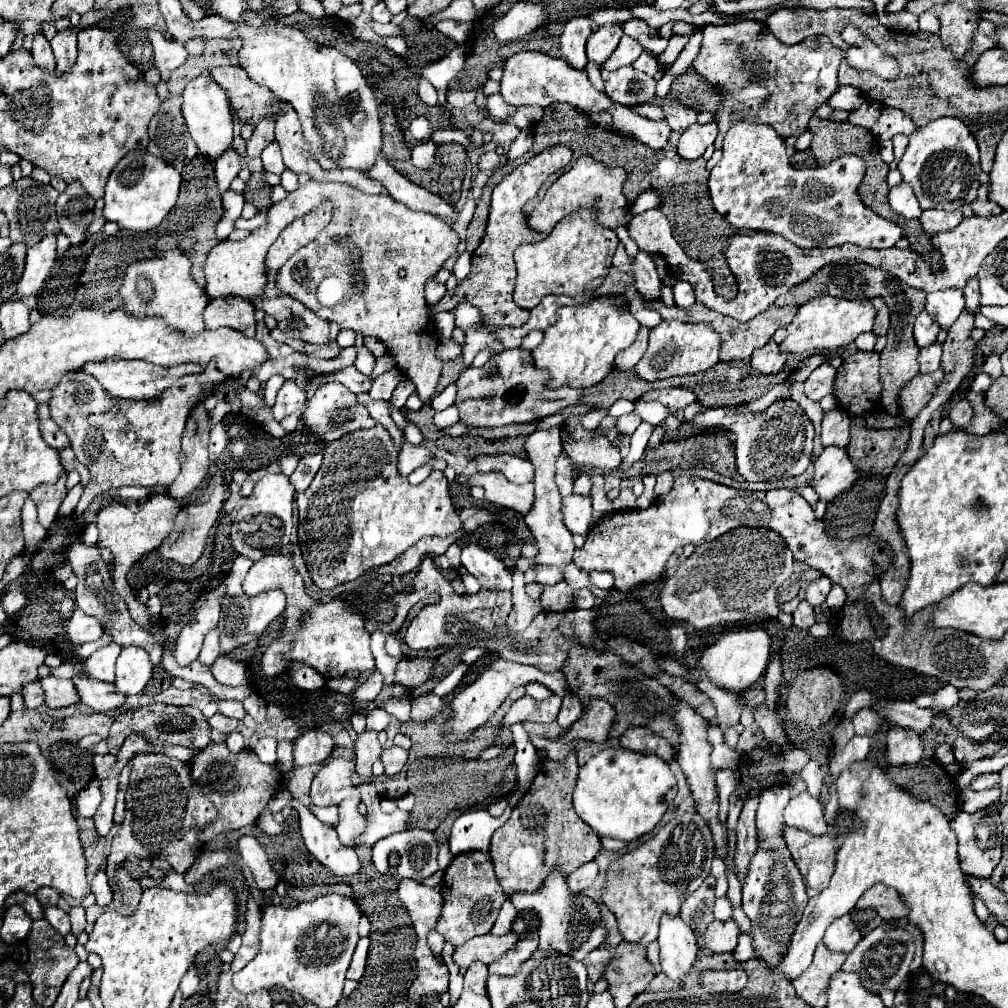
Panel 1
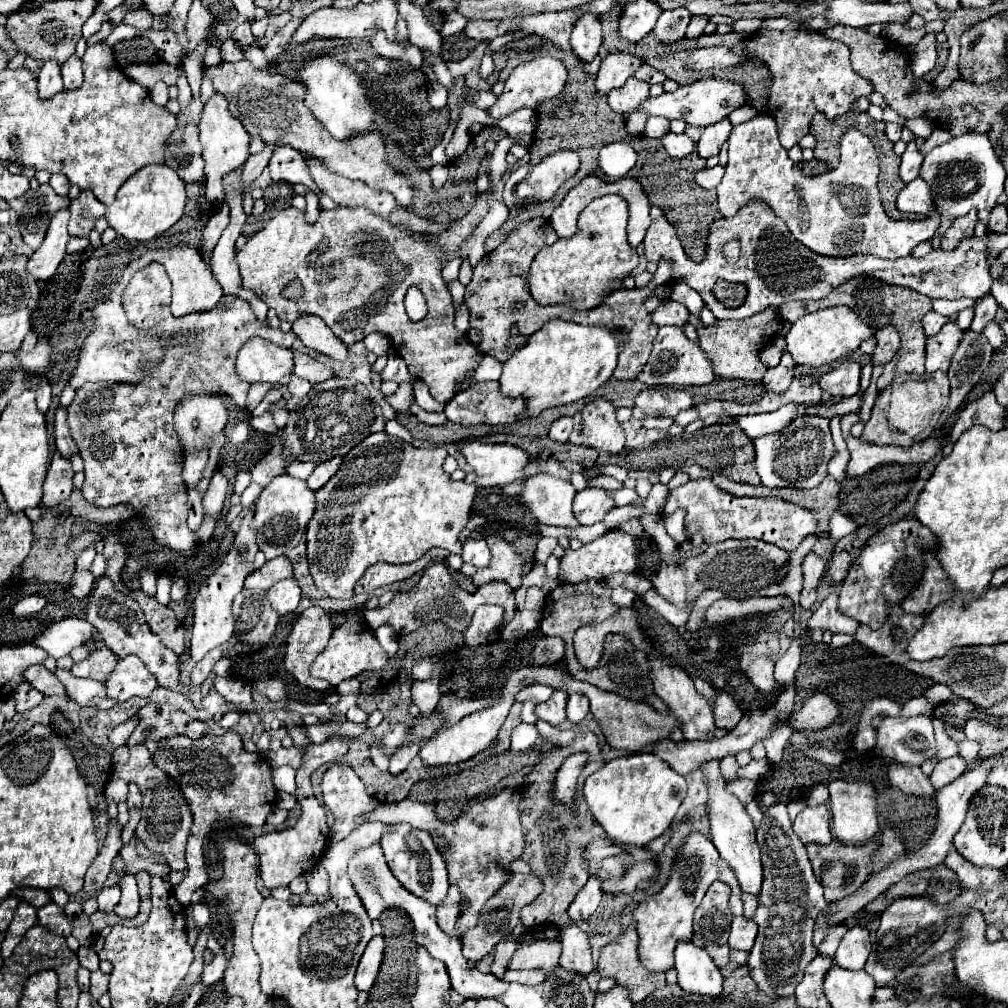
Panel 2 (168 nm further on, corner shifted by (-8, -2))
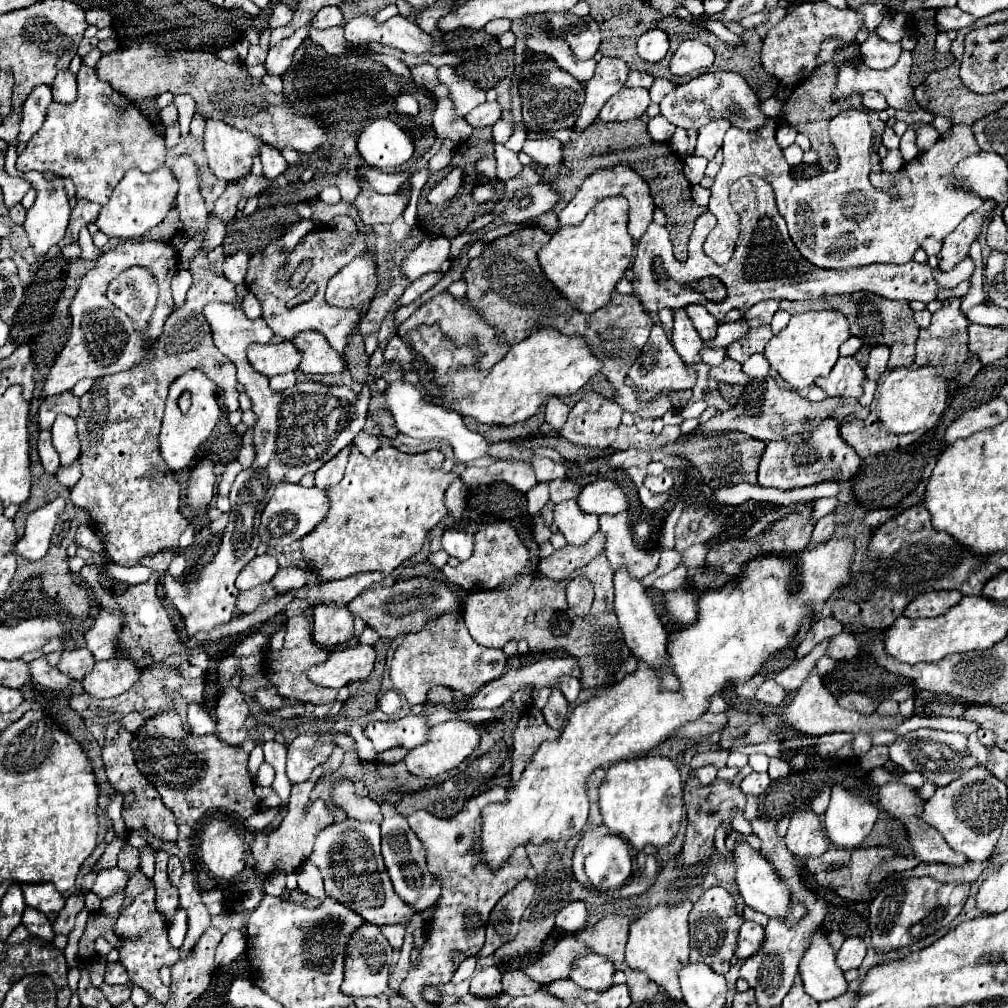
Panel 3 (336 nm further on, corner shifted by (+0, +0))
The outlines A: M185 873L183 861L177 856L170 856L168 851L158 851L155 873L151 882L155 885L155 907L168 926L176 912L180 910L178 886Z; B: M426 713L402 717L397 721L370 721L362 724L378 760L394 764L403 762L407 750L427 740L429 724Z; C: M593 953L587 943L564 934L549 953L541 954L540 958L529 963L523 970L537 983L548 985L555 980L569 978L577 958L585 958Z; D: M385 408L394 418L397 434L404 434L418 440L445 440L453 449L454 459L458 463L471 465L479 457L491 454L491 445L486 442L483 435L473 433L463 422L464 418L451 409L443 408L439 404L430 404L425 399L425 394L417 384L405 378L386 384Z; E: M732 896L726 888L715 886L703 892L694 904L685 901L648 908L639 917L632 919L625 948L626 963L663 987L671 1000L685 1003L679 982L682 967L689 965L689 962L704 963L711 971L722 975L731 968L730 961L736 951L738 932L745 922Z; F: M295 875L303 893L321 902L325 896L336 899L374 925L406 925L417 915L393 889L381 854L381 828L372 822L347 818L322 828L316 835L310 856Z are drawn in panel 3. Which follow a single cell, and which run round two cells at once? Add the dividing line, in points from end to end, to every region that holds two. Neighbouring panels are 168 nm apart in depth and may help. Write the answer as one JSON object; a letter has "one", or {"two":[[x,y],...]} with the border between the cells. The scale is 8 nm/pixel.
{"A":{"two":[[170,856],[167,860],[166,871],[169,882],[176,888]]},"B":{"two":[[406,750],[401,746],[392,746],[378,754]]},"C":"one","D":"one","E":{"two":[[693,904],[688,914],[689,961]]},"F":{"two":[[306,862],[311,862],[320,871],[325,895]]}}

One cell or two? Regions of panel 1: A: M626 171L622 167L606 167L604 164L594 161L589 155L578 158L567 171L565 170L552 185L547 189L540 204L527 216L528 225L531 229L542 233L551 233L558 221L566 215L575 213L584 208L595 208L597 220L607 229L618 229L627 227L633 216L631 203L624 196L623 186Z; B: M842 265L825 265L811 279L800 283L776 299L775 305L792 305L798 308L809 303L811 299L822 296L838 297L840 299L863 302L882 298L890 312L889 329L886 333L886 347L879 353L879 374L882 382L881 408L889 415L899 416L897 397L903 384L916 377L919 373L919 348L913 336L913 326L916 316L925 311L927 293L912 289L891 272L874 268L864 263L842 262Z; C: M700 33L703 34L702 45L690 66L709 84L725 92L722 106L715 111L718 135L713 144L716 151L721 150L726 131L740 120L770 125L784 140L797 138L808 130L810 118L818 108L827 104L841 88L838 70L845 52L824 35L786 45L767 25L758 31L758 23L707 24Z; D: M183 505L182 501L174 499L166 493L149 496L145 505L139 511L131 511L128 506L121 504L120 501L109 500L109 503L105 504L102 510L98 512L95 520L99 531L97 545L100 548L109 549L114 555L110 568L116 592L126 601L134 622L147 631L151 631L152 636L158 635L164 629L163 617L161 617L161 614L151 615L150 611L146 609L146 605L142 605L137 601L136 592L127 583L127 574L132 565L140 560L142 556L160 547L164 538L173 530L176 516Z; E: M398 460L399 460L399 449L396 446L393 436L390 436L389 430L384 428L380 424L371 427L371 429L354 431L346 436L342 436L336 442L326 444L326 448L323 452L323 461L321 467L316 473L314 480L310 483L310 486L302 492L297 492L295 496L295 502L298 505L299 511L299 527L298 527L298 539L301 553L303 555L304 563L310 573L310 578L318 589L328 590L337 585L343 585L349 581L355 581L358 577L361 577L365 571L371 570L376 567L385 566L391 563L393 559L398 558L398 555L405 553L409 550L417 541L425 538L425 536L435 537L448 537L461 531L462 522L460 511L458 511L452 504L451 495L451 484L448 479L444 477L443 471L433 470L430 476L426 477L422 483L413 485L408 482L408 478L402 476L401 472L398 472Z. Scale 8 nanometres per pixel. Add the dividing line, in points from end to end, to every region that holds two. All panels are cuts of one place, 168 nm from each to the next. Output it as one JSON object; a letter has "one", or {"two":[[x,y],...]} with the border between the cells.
{"A":"one","B":"one","C":"one","D":"one","E":"one"}

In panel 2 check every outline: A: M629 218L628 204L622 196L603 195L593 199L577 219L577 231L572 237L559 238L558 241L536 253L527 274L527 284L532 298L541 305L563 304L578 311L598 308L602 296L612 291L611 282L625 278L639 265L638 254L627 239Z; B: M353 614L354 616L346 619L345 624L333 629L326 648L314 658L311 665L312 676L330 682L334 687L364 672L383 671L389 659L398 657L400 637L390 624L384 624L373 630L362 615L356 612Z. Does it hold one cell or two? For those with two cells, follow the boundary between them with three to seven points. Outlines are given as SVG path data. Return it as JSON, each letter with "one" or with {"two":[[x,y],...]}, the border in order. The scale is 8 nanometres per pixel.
{"A":"one","B":{"two":[[373,630],[373,635],[389,658]]}}

